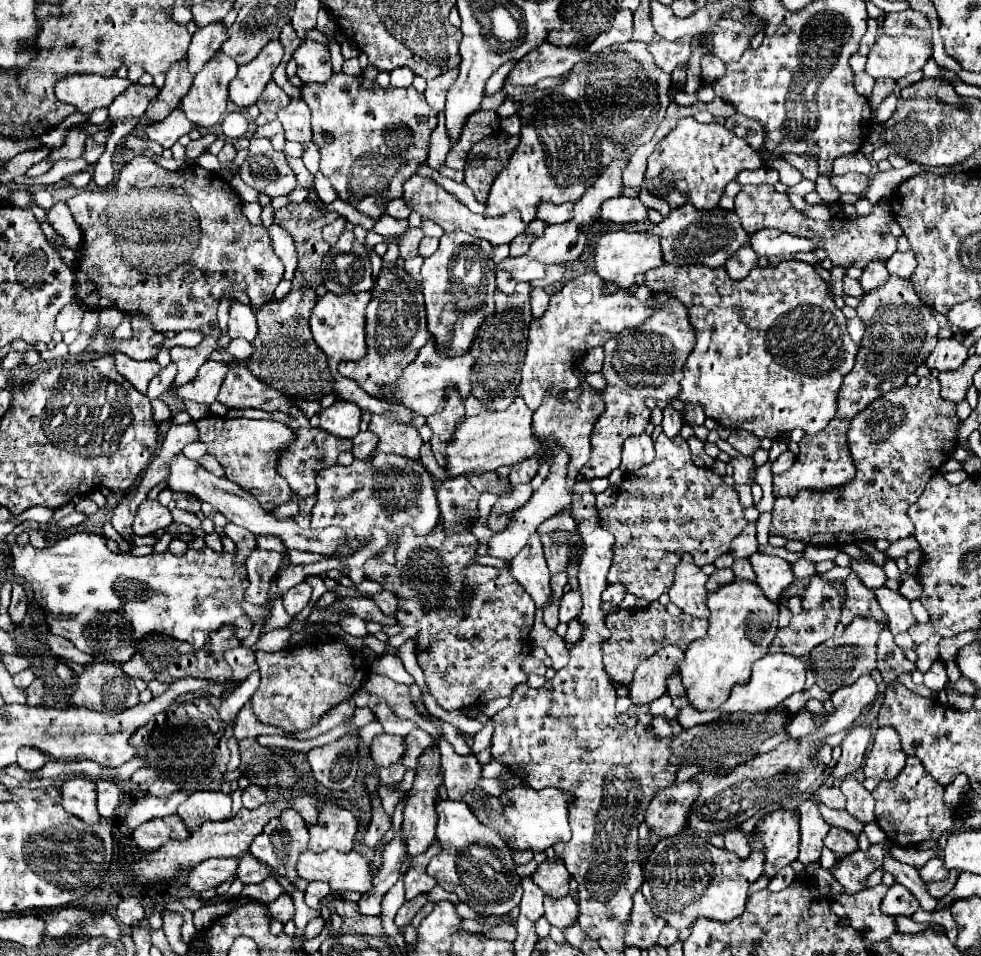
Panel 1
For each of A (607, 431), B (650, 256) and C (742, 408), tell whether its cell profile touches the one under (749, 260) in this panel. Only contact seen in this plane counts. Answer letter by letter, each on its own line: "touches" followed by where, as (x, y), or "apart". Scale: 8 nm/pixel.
A: apart
B: apart
C: touches (736, 279)

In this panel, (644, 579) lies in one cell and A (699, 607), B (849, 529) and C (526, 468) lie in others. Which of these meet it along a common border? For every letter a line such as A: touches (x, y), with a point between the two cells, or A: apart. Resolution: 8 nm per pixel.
A: touches (677, 566)
B: apart
C: apart

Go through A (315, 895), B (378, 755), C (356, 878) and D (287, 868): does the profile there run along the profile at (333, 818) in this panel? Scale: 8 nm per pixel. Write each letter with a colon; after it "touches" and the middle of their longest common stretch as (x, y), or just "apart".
A: apart
B: apart
C: touches (328, 849)
D: touches (308, 837)

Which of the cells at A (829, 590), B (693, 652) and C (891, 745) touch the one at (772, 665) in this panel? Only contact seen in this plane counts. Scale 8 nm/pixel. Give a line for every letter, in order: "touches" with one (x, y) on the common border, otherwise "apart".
A: touches (788, 653)
B: touches (731, 690)
C: apart

